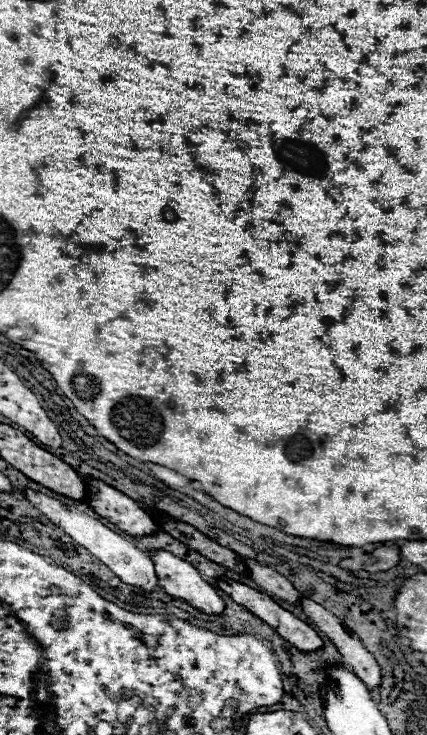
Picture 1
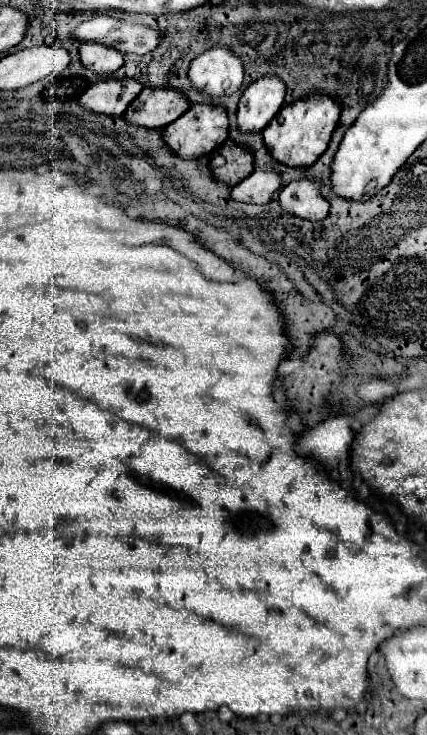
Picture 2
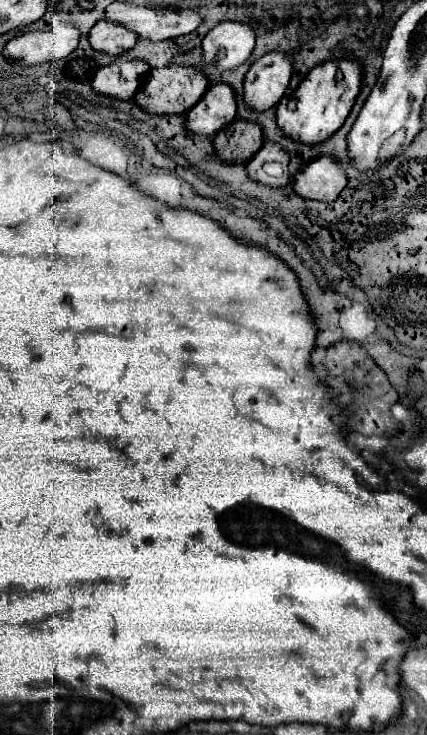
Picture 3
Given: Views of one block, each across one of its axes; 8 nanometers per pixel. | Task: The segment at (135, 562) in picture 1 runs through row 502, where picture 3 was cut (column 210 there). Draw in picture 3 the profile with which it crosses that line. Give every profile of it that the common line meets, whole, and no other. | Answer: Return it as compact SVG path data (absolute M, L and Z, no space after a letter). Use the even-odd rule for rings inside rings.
M222 22L202 40L202 60L214 62L220 70L236 70L252 54L254 40L256 34L248 24Z

